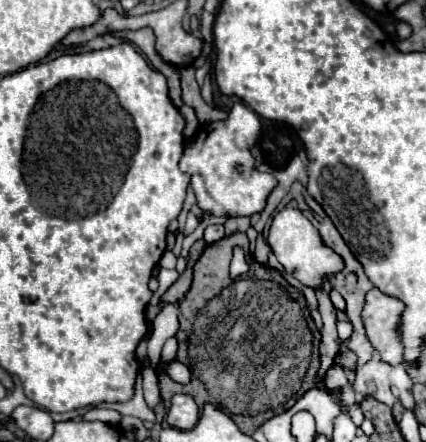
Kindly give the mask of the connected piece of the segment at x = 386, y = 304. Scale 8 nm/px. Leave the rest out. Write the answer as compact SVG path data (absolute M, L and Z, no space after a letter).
M372 289L366 293L366 305L362 311L366 335L376 349L382 351L382 359L390 365L400 365L404 359L402 345L402 313L406 305L382 293L380 289Z

